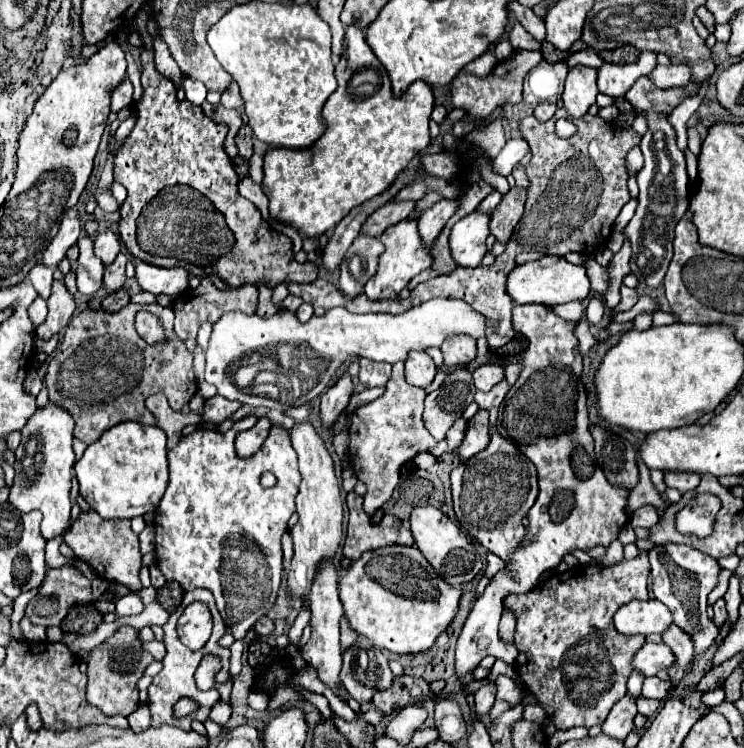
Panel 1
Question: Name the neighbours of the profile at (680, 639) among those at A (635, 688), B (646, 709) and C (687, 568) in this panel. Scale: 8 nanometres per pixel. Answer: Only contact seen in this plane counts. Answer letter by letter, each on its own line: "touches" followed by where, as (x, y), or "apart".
A: apart
B: apart
C: touches (689, 634)

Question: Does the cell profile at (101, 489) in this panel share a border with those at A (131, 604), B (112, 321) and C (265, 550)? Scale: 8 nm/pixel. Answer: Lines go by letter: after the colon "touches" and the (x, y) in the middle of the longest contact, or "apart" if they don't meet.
A: apart
B: touches (122, 422)
C: touches (167, 481)

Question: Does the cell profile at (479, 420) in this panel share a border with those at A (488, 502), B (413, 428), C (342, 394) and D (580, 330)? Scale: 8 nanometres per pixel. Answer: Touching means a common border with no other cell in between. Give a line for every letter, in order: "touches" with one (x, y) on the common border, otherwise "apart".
A: touches (481, 451)
B: apart
C: apart
D: apart

